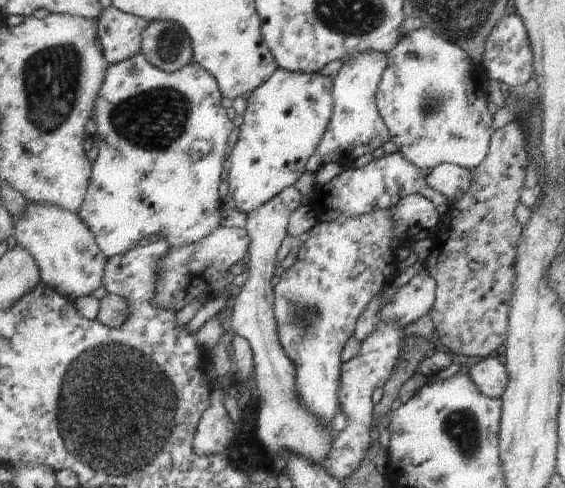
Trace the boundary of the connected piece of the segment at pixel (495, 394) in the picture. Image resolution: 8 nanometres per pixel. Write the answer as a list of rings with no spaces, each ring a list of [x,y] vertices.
[[[500,355],[482,359],[469,368],[469,376],[478,389],[491,398],[501,399],[510,379],[510,372]]]

